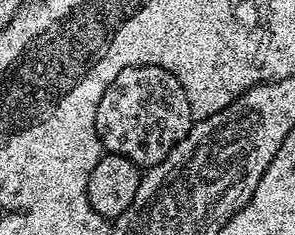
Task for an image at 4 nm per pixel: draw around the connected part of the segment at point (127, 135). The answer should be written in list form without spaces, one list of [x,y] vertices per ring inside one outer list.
[[[132,64],[107,86],[95,114],[97,136],[106,153],[114,152],[139,166],[152,166],[168,154],[189,133],[194,124],[187,94],[178,78],[153,64]]]

